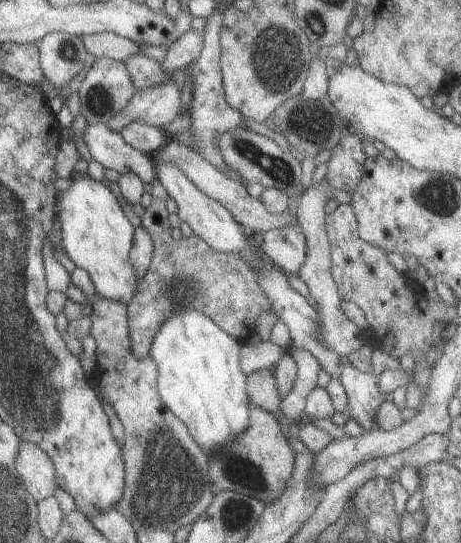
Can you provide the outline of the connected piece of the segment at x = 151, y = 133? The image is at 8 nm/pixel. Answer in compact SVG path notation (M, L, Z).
M134 121L120 131L122 139L144 155L154 155L170 137L160 129L142 121Z

